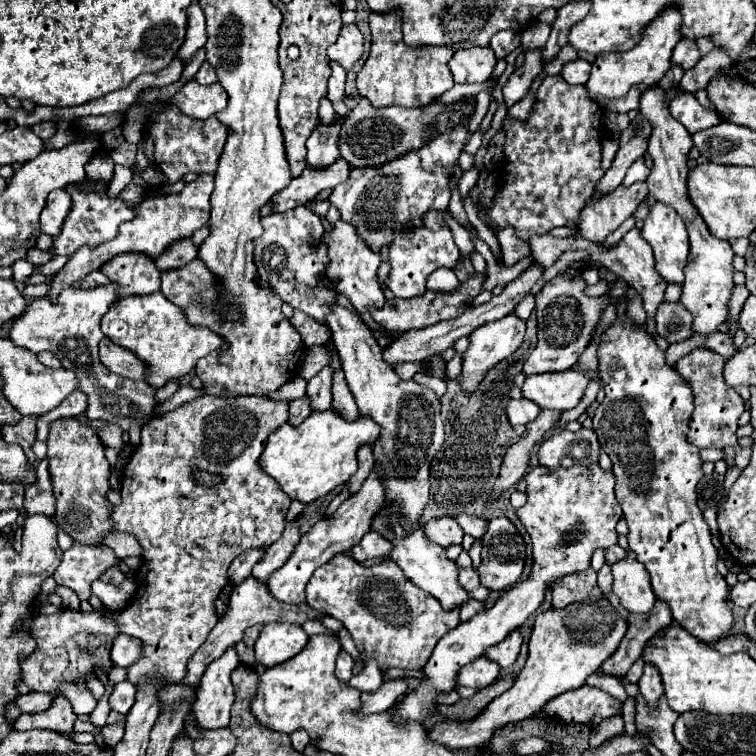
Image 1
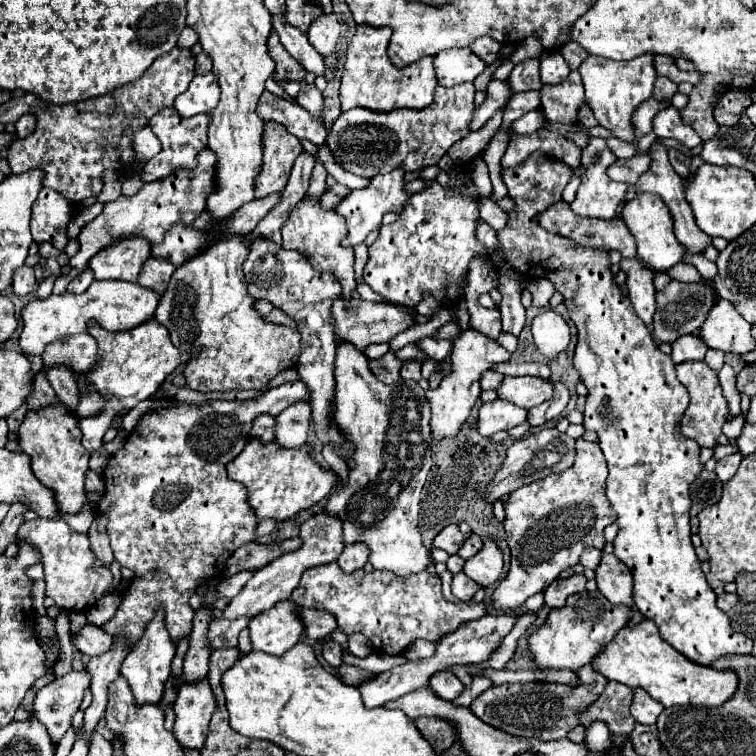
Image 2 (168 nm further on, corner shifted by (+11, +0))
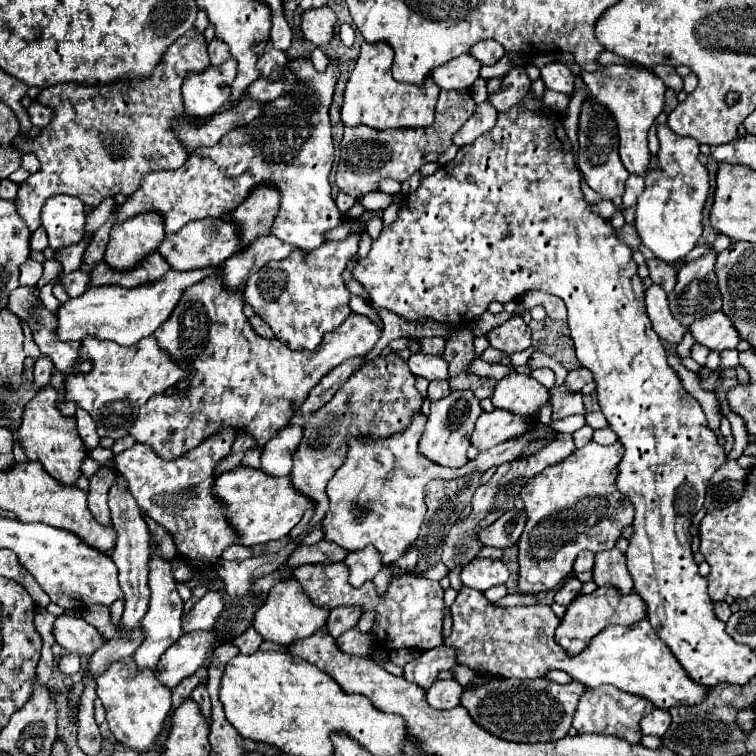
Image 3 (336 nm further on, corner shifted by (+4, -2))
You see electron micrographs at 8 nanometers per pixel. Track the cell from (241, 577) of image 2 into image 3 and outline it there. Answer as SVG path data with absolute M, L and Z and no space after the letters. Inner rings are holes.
M208 591L186 615L182 615L182 633L210 629L216 623L216 617L224 609L222 595L218 591Z

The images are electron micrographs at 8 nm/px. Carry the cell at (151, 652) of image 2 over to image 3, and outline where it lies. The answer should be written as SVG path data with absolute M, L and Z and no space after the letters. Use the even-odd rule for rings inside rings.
M152 551L150 553L150 573L148 573L148 587L150 587L150 601L148 601L148 611L144 615L142 621L142 629L146 633L144 643L136 649L134 653L134 661L138 667L148 667L148 669L156 669L162 653L178 639L182 637L180 633L180 617L182 617L182 609L184 609L184 601L180 599L178 591L176 591L176 579L172 577L172 565L168 559L162 557L160 551Z

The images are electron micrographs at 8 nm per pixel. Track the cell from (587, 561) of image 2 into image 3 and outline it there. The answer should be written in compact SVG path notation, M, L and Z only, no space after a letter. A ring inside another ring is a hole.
M580 551L576 561L574 561L574 573L592 571L592 565L594 565L594 553L592 551Z

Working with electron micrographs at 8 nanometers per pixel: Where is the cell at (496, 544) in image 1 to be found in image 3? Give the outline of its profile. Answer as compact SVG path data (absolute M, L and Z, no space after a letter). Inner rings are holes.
M476 559L472 561L472 565L466 565L462 569L460 579L466 587L486 591L508 581L508 567L498 559Z

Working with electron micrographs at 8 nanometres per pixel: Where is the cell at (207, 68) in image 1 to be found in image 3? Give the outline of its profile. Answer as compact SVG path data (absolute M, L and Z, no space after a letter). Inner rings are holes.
M214 37L212 43L208 45L208 53L210 53L210 63L212 65L220 65L220 63L224 63L230 57L228 45L222 39L218 39L218 37Z

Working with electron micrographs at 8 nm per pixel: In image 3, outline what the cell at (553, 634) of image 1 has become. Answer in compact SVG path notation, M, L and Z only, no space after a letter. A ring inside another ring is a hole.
M604 585L604 587L598 587L590 595L576 597L568 605L568 611L566 611L564 619L562 619L560 627L556 629L556 643L560 647L564 647L568 655L578 655L580 651L586 649L588 641L596 633L600 633L604 627L614 625L614 623L636 623L636 621L640 621L644 617L646 617L646 603L644 603L644 599L636 591L624 595L616 587Z

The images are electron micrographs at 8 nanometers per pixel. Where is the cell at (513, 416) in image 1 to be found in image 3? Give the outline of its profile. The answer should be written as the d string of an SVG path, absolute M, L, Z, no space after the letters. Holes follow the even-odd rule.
M494 409L478 417L470 441L478 451L486 451L498 443L520 437L520 433L524 433L524 417Z

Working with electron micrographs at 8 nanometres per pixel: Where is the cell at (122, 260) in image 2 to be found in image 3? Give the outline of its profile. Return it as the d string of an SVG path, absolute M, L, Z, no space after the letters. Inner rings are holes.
M140 213L124 223L116 223L110 231L104 261L112 269L132 269L148 253L156 251L164 239L164 221L160 213Z

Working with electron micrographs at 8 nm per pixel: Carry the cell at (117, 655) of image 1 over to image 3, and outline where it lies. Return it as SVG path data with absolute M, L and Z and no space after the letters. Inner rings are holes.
M68 615L56 617L52 625L52 635L56 643L64 647L64 651L68 653L74 651L80 655L94 653L104 643L98 631L92 625L88 625L82 617L68 617Z

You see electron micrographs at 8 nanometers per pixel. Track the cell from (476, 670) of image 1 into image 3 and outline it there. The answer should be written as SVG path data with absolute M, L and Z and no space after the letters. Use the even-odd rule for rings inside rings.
M450 679L450 681L434 681L430 689L426 689L426 703L434 709L454 709L460 705L460 693L462 687Z

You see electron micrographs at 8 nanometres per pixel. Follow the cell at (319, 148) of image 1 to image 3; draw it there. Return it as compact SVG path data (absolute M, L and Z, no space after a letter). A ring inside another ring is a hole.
M272 235L260 237L260 241L254 241L252 245L248 245L248 249L244 249L244 253L236 253L228 261L224 261L224 265L222 265L224 289L244 291L246 281L252 273L256 273L270 261L284 259L292 249L294 249L292 245L286 245Z

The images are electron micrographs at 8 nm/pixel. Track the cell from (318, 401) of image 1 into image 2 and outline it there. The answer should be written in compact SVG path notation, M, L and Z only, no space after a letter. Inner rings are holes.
M297 401L289 405L283 413L277 415L275 441L283 447L299 447L301 443L305 443L311 421L309 415L311 415L309 401Z

